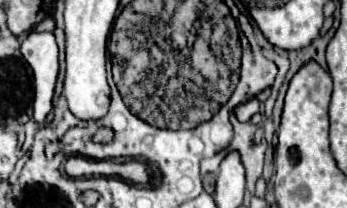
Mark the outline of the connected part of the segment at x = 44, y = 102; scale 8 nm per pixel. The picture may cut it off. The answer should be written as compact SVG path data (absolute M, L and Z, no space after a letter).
M31 31L21 41L21 55L33 69L33 79L35 79L33 119L37 123L43 123L43 119L53 107L51 97L53 97L53 89L59 73L59 49L55 35Z

